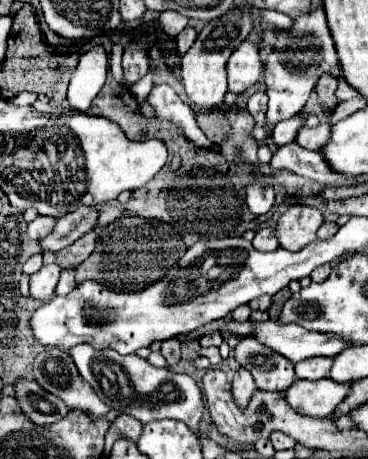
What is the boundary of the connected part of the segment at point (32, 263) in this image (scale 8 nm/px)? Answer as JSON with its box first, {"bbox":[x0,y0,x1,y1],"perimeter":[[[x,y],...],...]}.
{"bbox":[22,254,42,276],"perimeter":[[[34,254],[32,258],[28,258],[28,260],[24,262],[24,266],[22,266],[22,272],[24,272],[26,276],[30,276],[30,274],[38,272],[40,268],[42,268],[42,254]]]}

